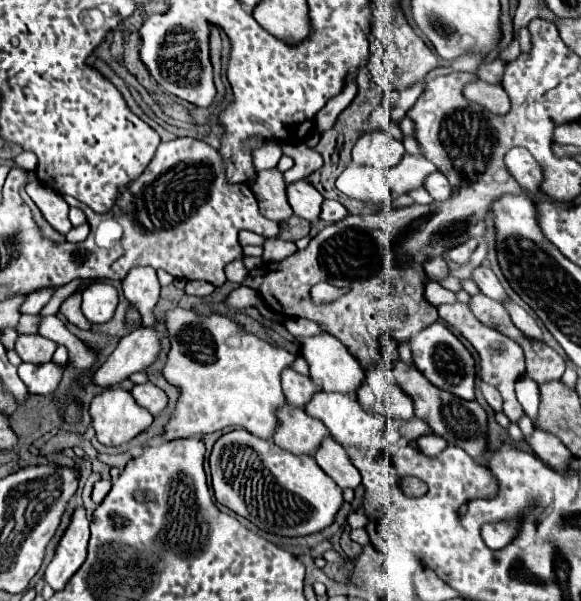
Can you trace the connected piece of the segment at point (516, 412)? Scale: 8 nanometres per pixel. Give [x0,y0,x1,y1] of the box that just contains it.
[438,302,524,422]

